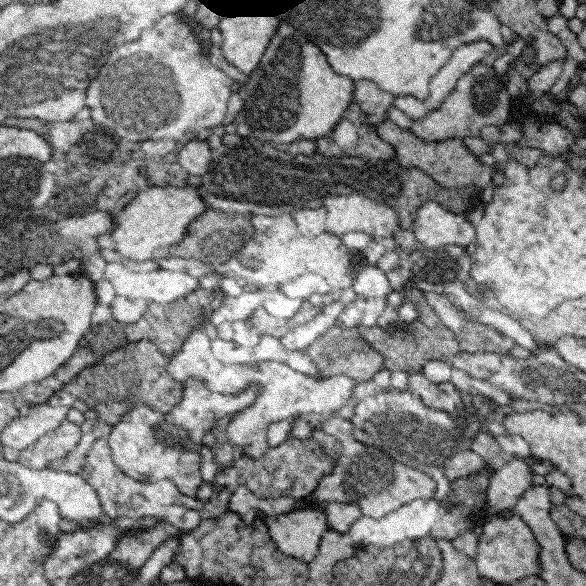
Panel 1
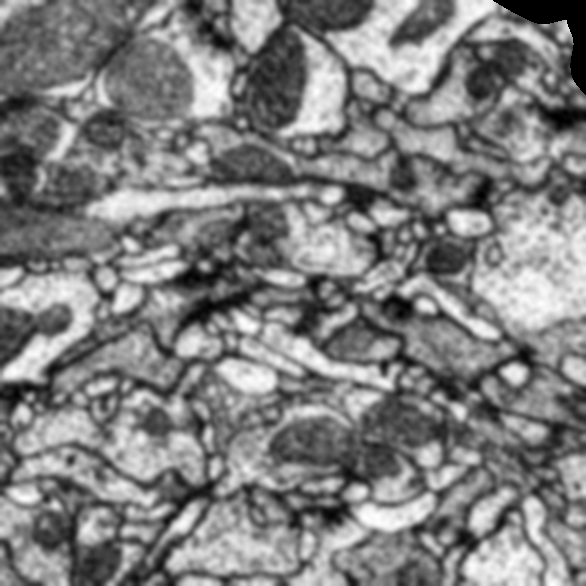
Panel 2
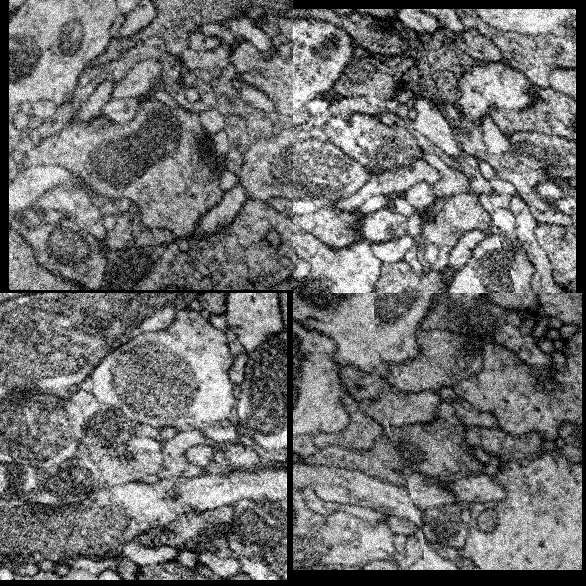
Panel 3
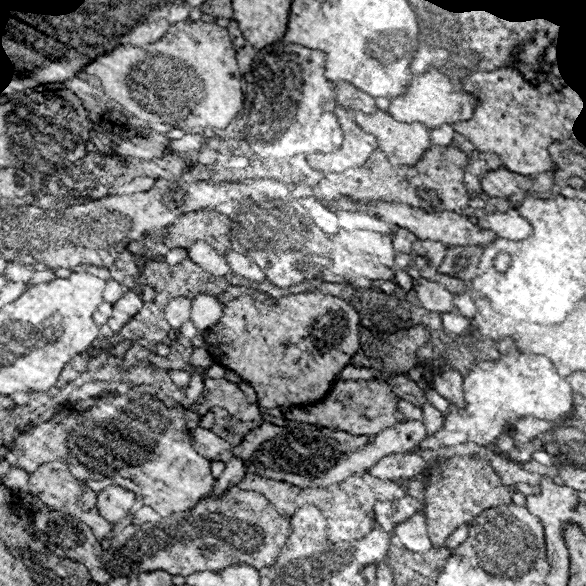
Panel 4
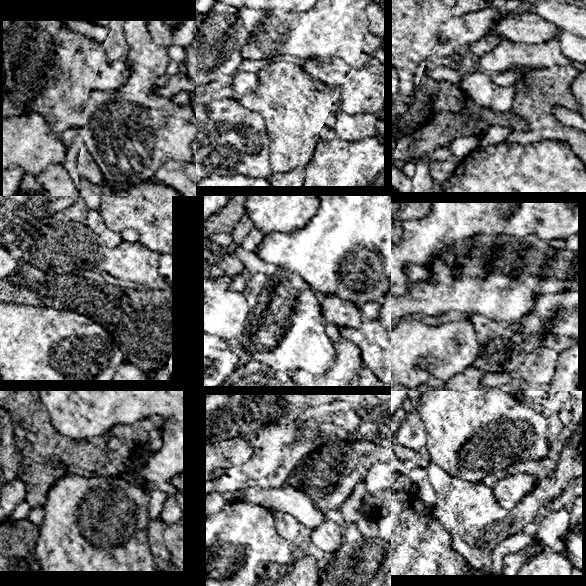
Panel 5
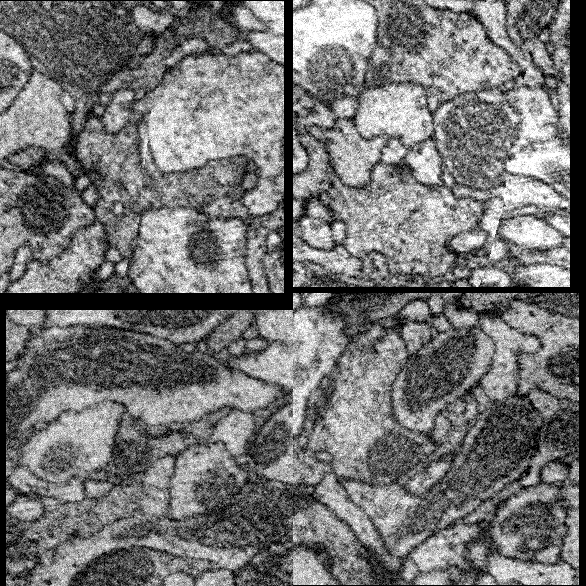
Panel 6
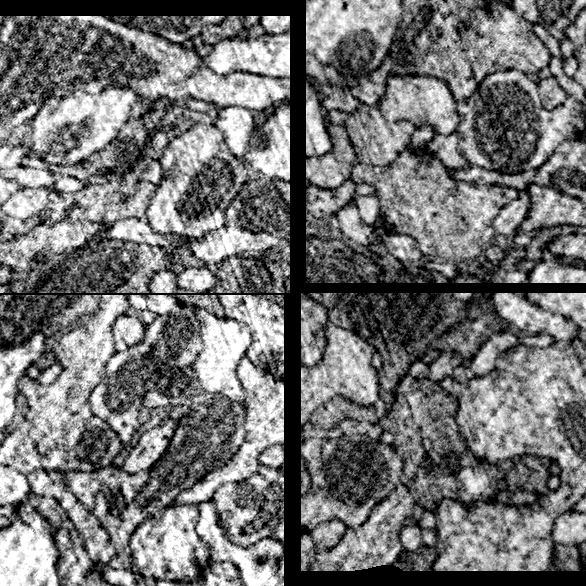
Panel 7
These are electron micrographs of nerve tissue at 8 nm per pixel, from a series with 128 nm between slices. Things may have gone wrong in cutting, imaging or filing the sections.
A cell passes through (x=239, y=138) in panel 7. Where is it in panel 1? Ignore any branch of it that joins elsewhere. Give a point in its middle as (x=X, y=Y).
(x=164, y=88)

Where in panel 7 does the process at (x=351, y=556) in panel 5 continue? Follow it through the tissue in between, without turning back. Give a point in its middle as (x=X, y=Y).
(x=175, y=340)

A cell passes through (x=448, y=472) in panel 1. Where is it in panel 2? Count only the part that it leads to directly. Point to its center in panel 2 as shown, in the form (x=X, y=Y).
(x=438, y=480)

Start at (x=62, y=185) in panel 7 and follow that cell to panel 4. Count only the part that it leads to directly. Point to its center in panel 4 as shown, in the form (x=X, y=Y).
(x=189, y=143)

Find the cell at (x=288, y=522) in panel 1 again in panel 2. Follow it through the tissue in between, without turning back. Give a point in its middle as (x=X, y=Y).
(x=309, y=541)

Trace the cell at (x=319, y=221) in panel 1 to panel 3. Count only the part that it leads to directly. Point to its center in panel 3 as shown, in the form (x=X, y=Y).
(x=321, y=507)

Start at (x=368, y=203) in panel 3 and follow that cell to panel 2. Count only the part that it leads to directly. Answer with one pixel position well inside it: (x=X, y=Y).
(x=356, y=492)

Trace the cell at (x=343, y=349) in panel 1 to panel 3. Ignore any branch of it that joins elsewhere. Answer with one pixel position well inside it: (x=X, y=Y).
(x=367, y=75)

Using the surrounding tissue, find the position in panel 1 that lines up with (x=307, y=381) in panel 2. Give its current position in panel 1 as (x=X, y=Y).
(x=304, y=394)

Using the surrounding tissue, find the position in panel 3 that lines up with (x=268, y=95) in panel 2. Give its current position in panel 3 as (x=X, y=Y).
(x=265, y=393)

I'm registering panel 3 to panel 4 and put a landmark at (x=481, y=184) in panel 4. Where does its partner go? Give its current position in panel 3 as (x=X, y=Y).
(x=473, y=449)

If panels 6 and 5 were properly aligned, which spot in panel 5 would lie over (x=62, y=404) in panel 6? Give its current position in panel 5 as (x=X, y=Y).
(x=436, y=302)

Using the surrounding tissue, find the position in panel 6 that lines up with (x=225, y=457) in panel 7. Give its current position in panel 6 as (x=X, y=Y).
(x=518, y=467)

